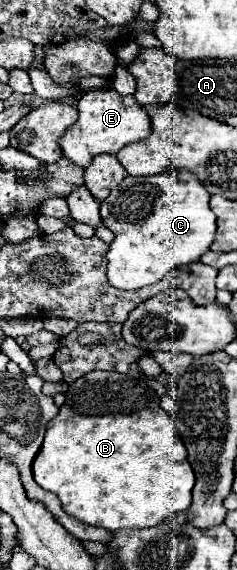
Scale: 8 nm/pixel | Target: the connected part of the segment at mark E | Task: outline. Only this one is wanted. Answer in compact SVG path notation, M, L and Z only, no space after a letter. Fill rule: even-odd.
M115 89L87 91L79 99L77 109L79 109L79 119L75 125L71 125L67 129L67 133L61 137L59 145L63 149L63 155L79 167L87 167L95 155L101 155L101 153L115 155L125 145L143 141L151 133L149 115L143 109L143 105L139 105L133 95L123 97Z

